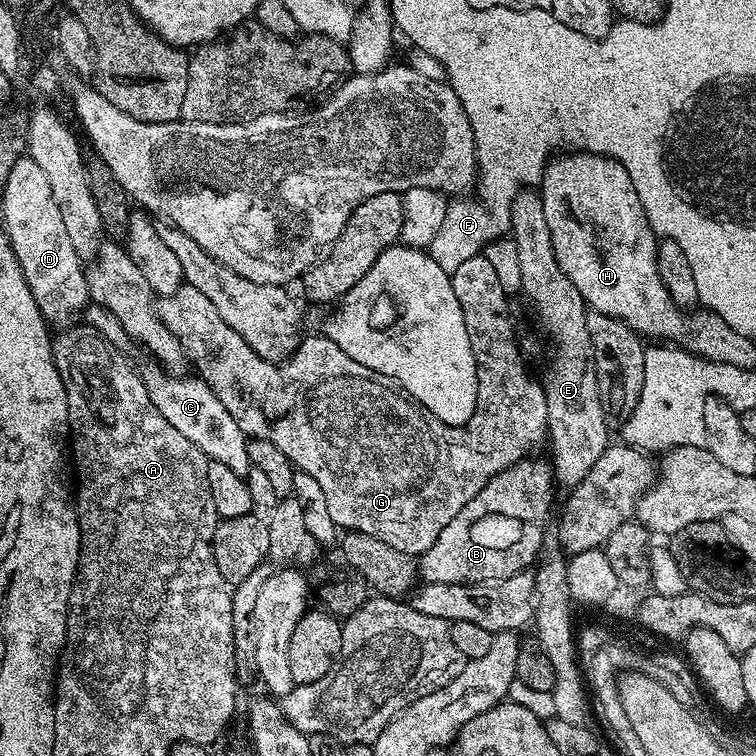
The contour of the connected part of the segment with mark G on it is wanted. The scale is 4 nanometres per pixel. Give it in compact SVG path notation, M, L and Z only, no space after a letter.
M481 254L462 262L450 275L458 306L462 306L478 374L476 409L470 422L460 428L452 428L425 412L415 400L397 390L387 376L362 366L362 362L354 362L327 334L305 335L290 359L280 363L254 354L254 350L222 322L206 294L194 290L194 286L184 284L174 294L163 297L158 311L166 330L178 338L187 363L196 367L195 375L214 390L218 402L226 406L230 418L238 422L245 436L276 444L297 469L318 480L337 529L370 534L370 538L378 538L386 542L386 546L394 546L394 550L419 558L434 546L438 534L446 530L449 522L490 478L525 459L531 448L545 443L548 431L544 390L524 369L524 360L508 321L509 297L502 290L502 282L498 282L494 266Z

